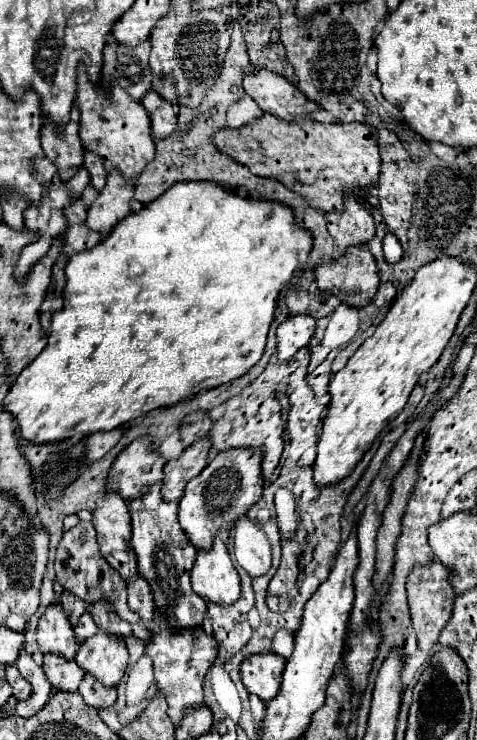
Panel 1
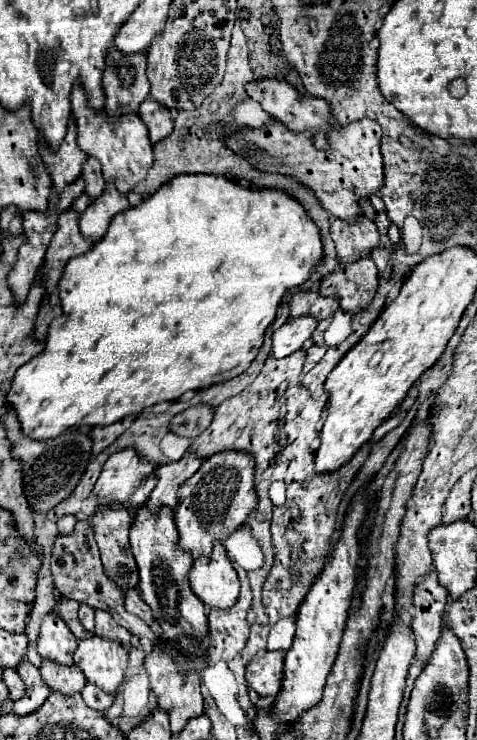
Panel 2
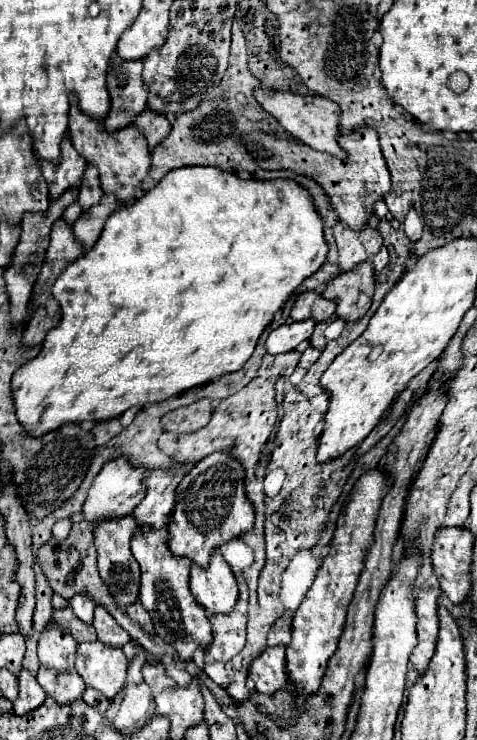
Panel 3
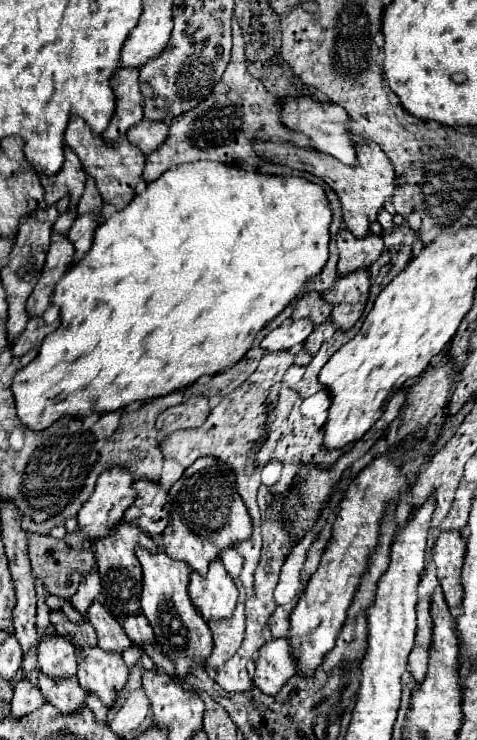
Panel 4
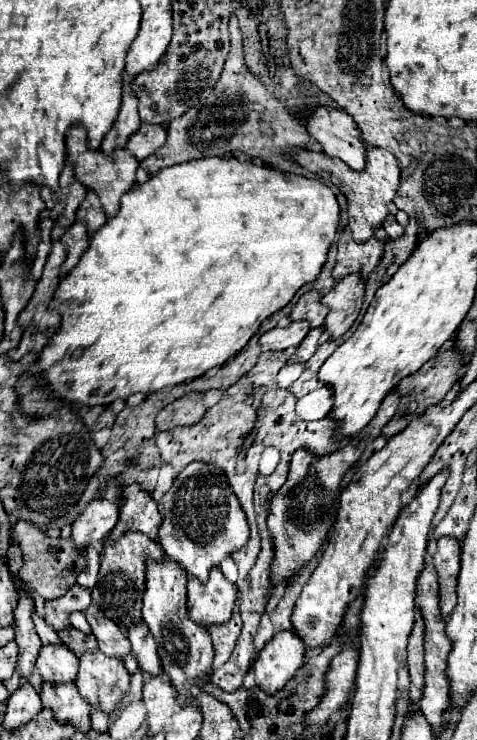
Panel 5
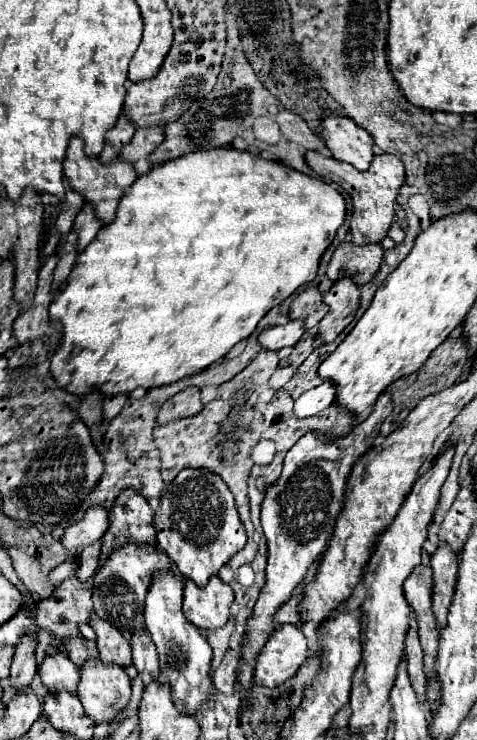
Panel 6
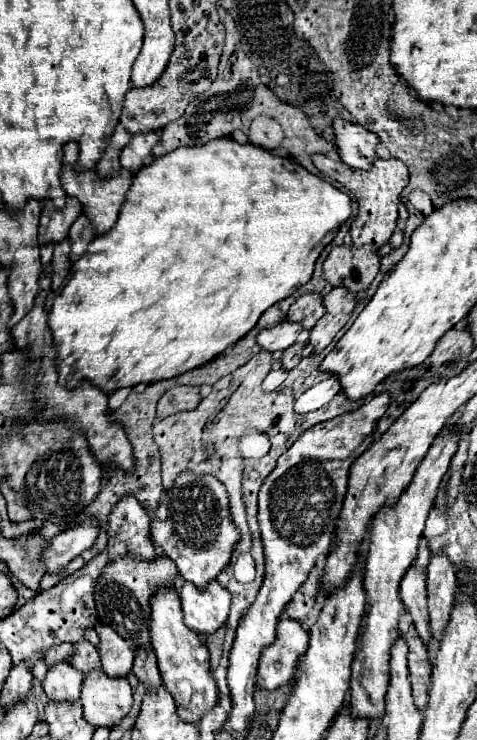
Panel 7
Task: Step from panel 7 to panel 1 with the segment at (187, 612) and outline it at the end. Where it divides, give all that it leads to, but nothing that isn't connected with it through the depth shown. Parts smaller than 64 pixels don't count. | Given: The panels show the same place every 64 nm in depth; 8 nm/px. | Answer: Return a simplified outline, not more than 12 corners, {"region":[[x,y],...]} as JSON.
{"region":[[220,536],[190,578],[206,602],[234,604],[240,576]]}

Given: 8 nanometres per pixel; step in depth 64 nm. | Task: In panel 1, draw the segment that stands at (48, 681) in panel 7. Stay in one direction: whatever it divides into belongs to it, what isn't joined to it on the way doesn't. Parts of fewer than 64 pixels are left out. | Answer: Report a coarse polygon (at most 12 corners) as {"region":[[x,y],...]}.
{"region":[[60,604],[40,618],[42,654],[72,660],[78,644]]}

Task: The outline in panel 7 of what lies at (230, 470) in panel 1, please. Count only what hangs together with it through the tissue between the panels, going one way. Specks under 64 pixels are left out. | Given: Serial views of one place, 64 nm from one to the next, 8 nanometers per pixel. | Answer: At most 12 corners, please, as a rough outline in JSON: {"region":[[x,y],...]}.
{"region":[[180,474],[152,522],[154,546],[204,590],[238,530],[226,488]]}

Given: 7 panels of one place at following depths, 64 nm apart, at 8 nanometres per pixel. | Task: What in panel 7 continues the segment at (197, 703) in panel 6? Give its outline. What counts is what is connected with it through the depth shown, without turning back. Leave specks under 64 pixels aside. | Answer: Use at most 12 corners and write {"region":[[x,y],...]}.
{"region":[[174,588],[150,600],[152,648],[186,724],[218,702],[204,642]]}

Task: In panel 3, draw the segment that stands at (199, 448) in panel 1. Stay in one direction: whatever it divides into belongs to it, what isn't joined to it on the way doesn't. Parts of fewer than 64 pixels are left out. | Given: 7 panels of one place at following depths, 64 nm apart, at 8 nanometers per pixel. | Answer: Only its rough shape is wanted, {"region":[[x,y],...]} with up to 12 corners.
{"region":[[162,470],[132,518],[162,530],[174,508],[174,490],[182,480]]}

